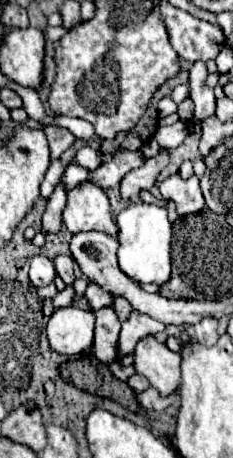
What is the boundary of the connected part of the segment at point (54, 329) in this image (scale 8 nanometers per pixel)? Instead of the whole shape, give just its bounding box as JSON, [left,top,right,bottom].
[48,307,94,355]

